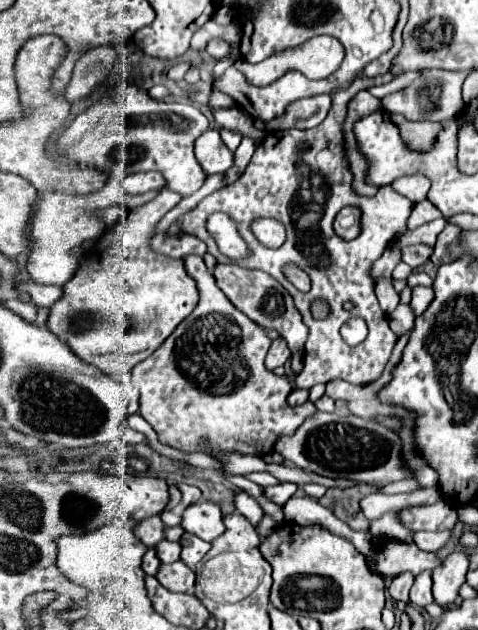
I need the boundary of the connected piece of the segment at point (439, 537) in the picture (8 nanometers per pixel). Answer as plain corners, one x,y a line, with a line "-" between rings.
418,531
414,534
413,540
419,549
425,551
439,551
451,537
451,531

